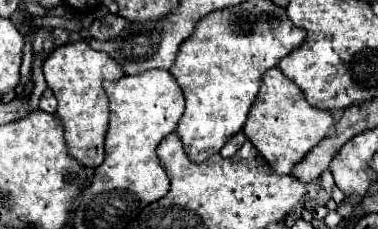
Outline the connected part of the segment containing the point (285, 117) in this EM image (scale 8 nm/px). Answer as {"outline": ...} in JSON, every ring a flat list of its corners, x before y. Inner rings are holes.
{"outline":[[278,68,266,70,262,76,260,92,250,108,248,120,242,132,260,152,260,156,270,164,272,170,278,174,290,174,292,168,326,136,326,130,334,124,334,118,326,110,318,110,308,106,302,90,294,86]]}

